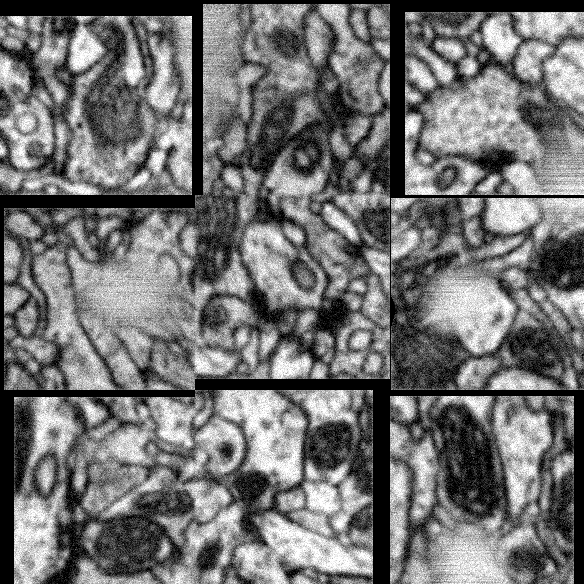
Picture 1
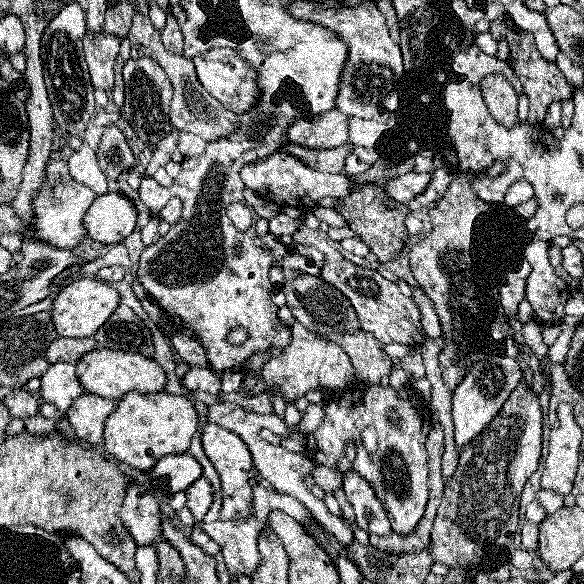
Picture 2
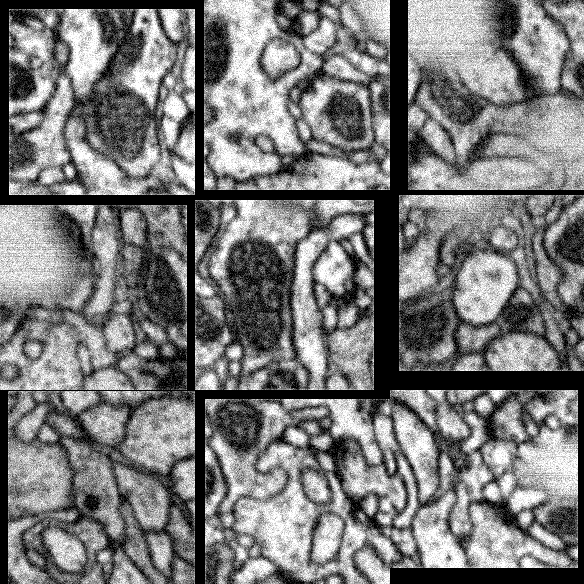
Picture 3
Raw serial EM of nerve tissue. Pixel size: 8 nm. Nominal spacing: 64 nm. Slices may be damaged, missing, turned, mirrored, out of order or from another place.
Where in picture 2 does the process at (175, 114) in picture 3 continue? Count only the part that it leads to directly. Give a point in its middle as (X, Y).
(535, 515)

